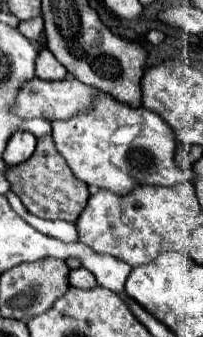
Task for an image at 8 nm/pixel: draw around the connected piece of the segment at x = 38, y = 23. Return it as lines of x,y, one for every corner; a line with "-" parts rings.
37,16
37,18
33,18
33,20
19,22
17,30
19,30
23,36
27,36
31,42
35,42
35,44
37,44
37,38
39,38
39,36
41,36
41,32
43,32
43,18
41,18
41,16

